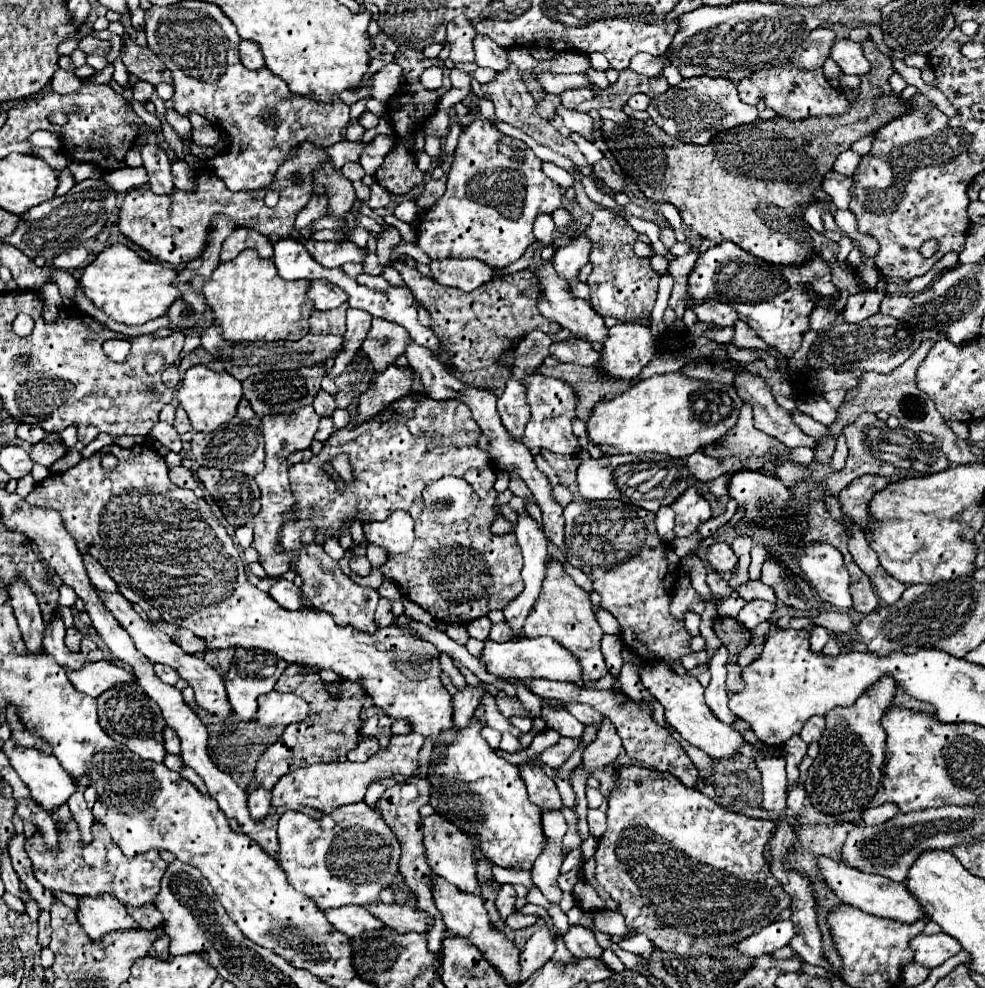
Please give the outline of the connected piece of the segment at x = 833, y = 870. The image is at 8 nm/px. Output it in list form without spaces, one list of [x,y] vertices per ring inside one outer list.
[[[818,857],[816,863],[818,863],[820,875],[822,875],[826,887],[830,891],[834,891],[834,895],[842,903],[852,905],[852,907],[856,907],[864,913],[870,913],[870,915],[876,915],[876,917],[888,917],[888,919],[902,921],[902,923],[914,923],[914,921],[924,917],[920,905],[910,895],[910,891],[906,889],[904,883],[894,883],[894,881],[882,877],[882,875],[870,875],[870,873],[856,871],[856,869],[840,863],[840,861],[834,861],[830,857]]]

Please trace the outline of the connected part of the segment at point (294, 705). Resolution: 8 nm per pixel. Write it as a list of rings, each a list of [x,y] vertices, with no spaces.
[[[266,693],[258,699],[258,711],[254,721],[258,725],[290,725],[306,719],[308,703],[292,693]]]

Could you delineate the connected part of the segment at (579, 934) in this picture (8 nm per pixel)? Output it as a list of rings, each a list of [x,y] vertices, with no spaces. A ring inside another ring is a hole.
[[[570,927],[570,931],[564,935],[564,941],[566,941],[566,947],[570,953],[574,953],[578,959],[586,959],[586,957],[592,957],[592,959],[602,959],[602,947],[596,943],[596,937],[590,929],[584,929],[584,927]]]

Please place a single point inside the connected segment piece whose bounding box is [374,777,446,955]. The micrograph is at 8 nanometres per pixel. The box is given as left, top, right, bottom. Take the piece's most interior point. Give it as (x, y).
(399, 805)

